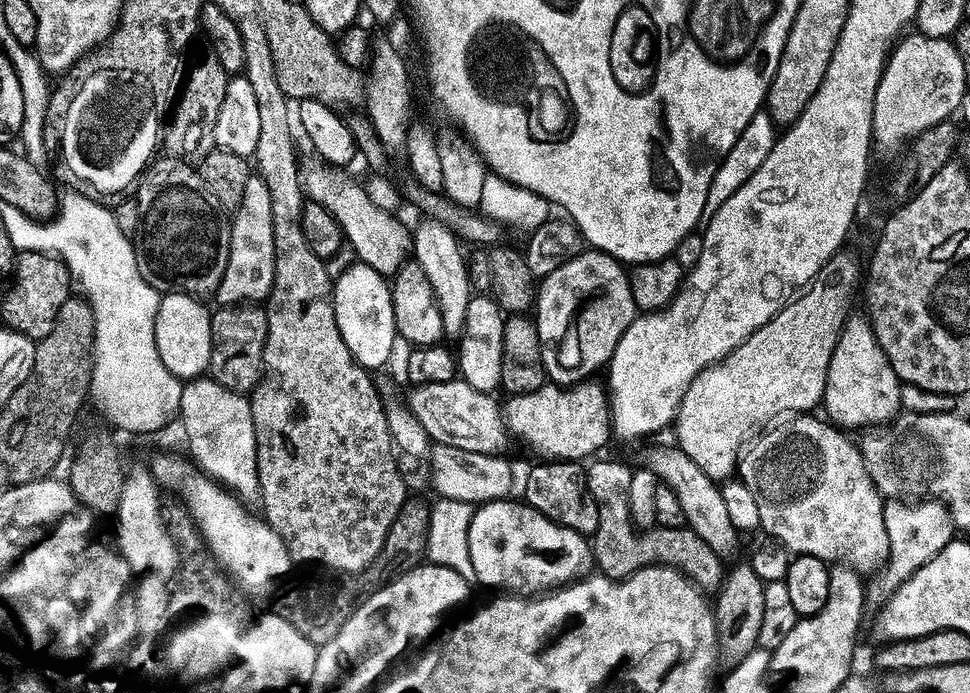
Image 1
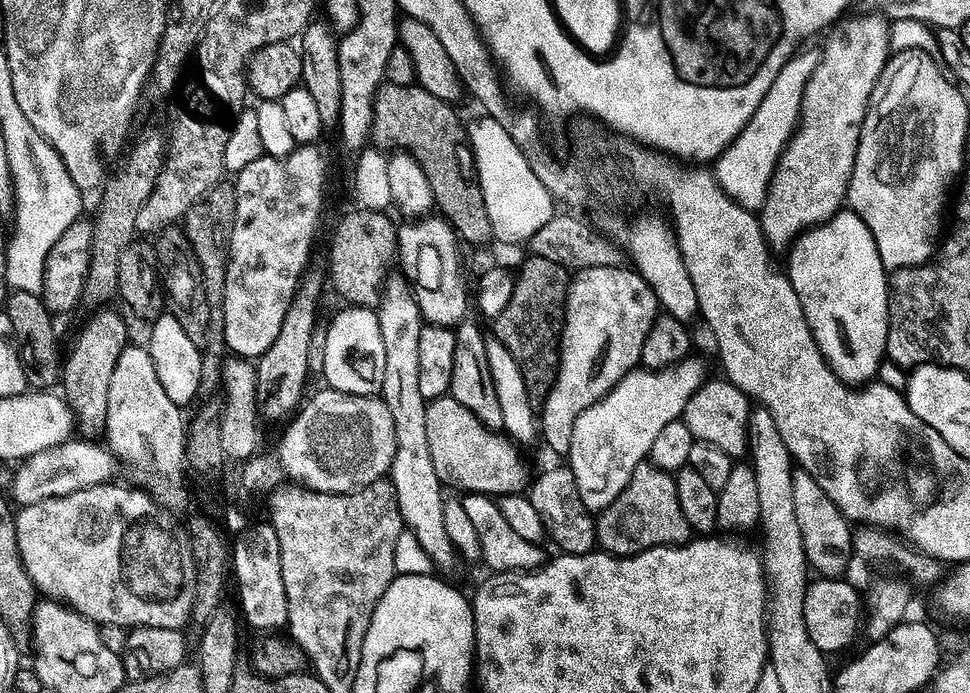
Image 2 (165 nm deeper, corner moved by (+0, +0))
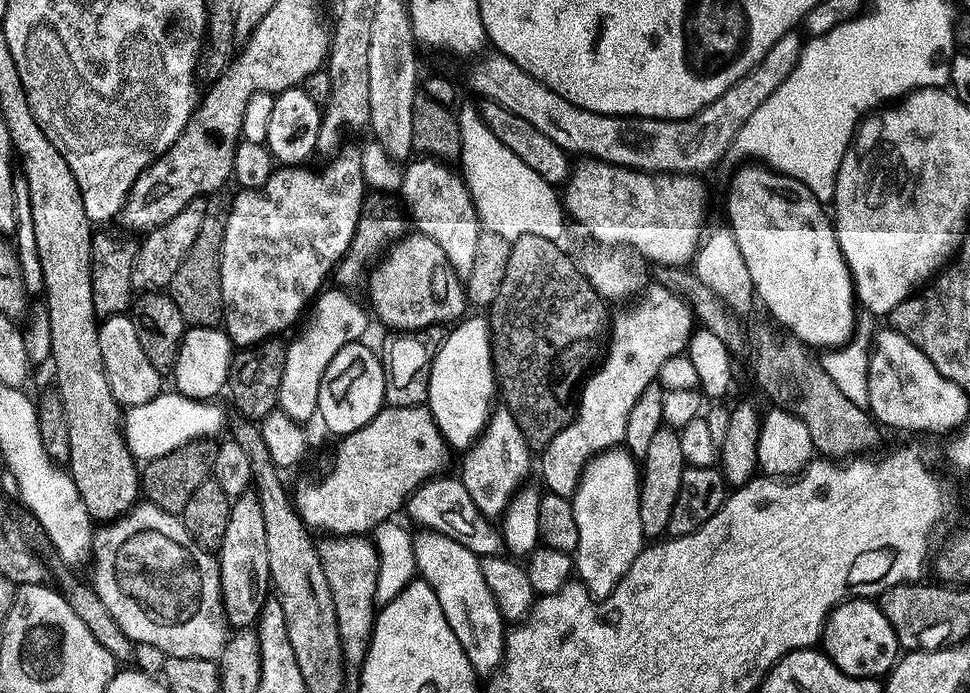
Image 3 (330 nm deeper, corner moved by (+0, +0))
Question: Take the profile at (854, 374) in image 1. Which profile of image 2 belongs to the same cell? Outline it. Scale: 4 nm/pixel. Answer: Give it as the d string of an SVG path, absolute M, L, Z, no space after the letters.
M841 210L832 220L827 220L818 228L813 228L810 232L805 232L797 239L790 249L792 257L788 260L786 275L788 281L794 286L798 298L804 307L804 313L808 319L810 330L814 334L816 344L820 348L820 353L828 359L828 365L835 370L838 379L843 380L849 386L867 386L880 375L880 368L886 362L888 355L888 293L890 291L890 273L882 262L882 254L878 254L878 242L874 242L874 234L870 234L870 226L858 218L858 214L851 210Z

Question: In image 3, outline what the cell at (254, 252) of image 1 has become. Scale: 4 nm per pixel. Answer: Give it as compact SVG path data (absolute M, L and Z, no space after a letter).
M344 146L321 172L311 172L308 166L284 166L273 171L266 186L237 191L224 224L222 258L222 324L237 349L252 350L264 341L283 337L283 332L301 323L300 315L305 311L304 316L313 301L325 291L327 280L350 250L360 225L360 215L364 213L366 185L362 156L359 147Z

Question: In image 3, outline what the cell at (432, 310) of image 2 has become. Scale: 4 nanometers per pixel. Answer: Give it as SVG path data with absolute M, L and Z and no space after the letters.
M435 158L413 159L403 169L402 200L410 213L411 223L420 227L417 228L419 235L429 236L438 242L446 258L450 258L450 266L454 266L461 280L467 282L474 267L482 225L463 175L459 171L451 172L448 168L451 167L447 163Z

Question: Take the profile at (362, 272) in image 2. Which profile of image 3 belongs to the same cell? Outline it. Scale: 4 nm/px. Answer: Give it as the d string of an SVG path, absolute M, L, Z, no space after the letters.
M408 234L392 244L371 269L367 284L375 319L393 328L396 334L424 334L435 324L452 326L470 312L465 281L461 280L454 266L450 266L450 258L446 258L442 246L429 236Z

